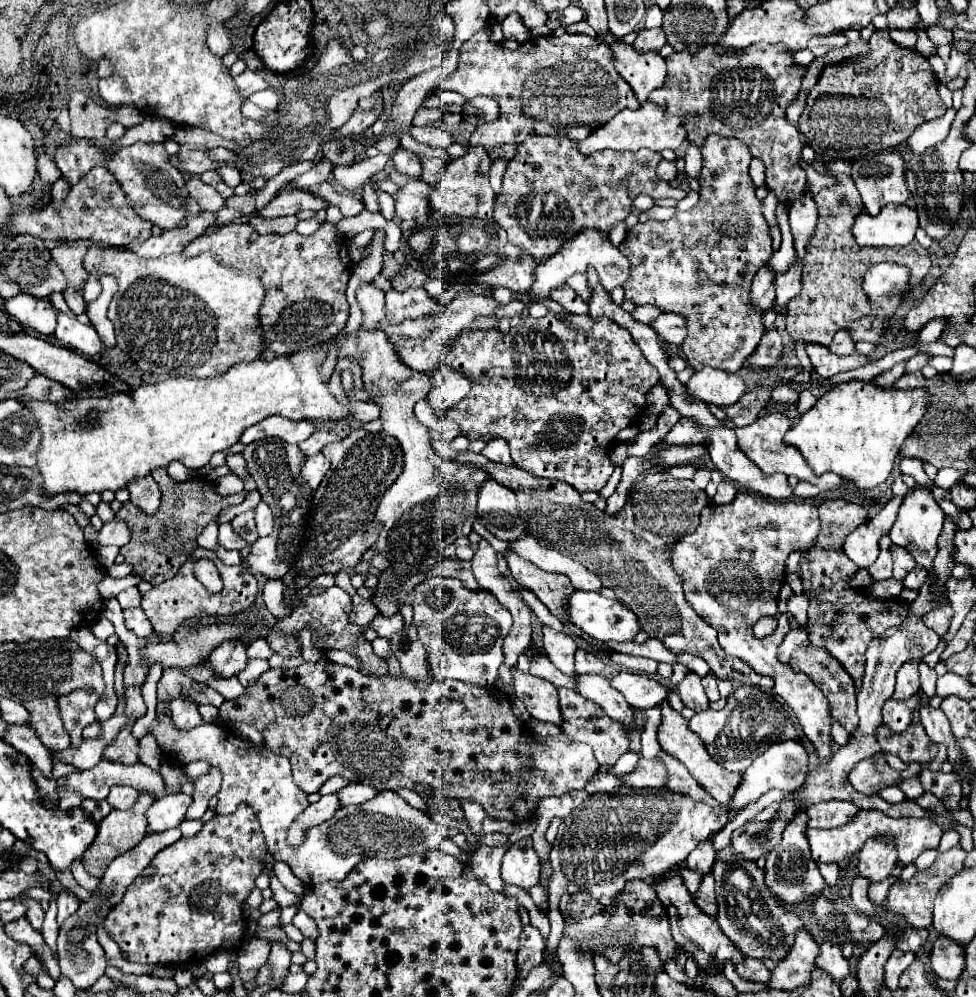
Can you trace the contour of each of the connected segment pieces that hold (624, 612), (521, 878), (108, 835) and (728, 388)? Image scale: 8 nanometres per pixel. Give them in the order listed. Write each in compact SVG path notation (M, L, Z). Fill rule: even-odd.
M576 591L570 597L568 619L570 619L570 623L578 625L584 633L588 633L590 637L600 639L600 641L634 641L634 637L640 631L638 617L636 617L636 613L628 605L624 605L618 599L606 599L600 593Z
M530 839L510 845L502 861L502 879L508 885L530 889L540 881L540 859L534 853Z
M148 793L140 795L138 801L134 803L134 807L130 807L128 811L118 811L118 809L112 809L110 815L106 815L106 819L102 819L102 823L98 825L98 835L94 839L94 843L86 849L86 855L82 855L82 865L84 869L92 875L92 877L102 877L108 863L118 857L120 853L120 847L122 847L122 853L132 849L134 843L140 843L142 837L146 835L146 809L154 803L154 797L150 797Z
M704 367L702 371L694 373L688 379L686 389L696 399L718 407L734 405L746 393L746 385L738 373L726 373L712 367Z

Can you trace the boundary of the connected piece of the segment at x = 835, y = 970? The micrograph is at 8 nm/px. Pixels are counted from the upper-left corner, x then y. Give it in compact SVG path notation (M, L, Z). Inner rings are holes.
M830 939L820 943L820 955L816 959L816 965L826 969L828 973L832 973L832 977L836 981L840 981L842 977L846 977L850 973L848 961L844 959L840 945L836 941L830 941Z

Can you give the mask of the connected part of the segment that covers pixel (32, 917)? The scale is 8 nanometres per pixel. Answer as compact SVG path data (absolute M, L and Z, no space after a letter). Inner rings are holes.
M20 897L20 901L26 905L26 917L28 921L32 923L32 927L36 927L36 931L42 929L42 921L44 921L44 909L40 907L40 903L36 899L30 899L30 897Z

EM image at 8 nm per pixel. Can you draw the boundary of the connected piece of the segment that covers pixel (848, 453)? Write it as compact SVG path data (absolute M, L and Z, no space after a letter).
M846 381L830 391L826 391L810 411L806 411L786 433L784 441L798 447L804 455L806 463L816 475L822 475L826 471L832 471L840 477L844 477L848 483L854 485L860 491L874 489L882 485L894 467L894 459L900 453L902 443L912 435L918 421L924 417L924 413L930 407L932 395L926 389L912 389L912 391L900 391L894 387L878 387L876 383L864 383L864 381Z

